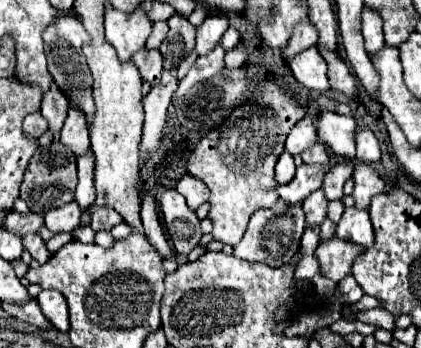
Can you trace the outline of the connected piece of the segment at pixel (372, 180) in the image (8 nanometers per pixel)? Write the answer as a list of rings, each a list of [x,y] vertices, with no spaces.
[[[363,162],[355,166],[353,180],[355,180],[355,190],[353,190],[355,208],[361,208],[361,210],[367,210],[371,198],[385,190],[385,182],[379,176],[379,172],[373,166],[367,166]]]

